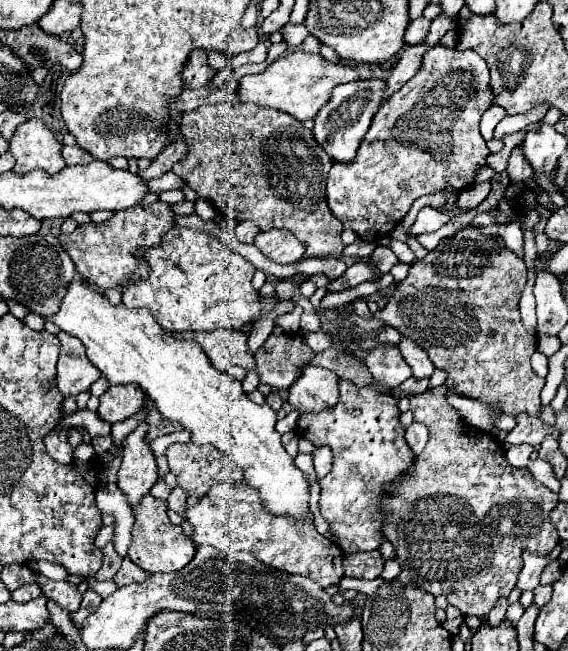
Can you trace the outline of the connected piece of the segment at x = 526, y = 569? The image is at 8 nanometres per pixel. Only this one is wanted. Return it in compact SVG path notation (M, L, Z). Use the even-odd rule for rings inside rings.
M525 553L525 565L519 573L519 581L517 581L517 589L519 591L533 591L539 585L539 577L541 571L545 569L549 561L545 557L533 557L529 553Z

